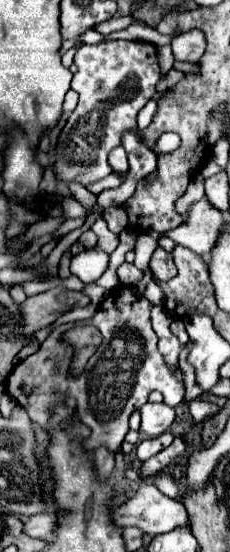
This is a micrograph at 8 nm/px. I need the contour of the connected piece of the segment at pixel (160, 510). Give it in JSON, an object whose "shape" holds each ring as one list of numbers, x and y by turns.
{"shape":[[131,467,126,470,125,474,128,479,138,483,139,490,137,490,137,494,131,500,127,500,123,506,119,506,119,508,113,510,113,518,115,518,117,526,121,526,121,528,125,528,125,526,137,526,145,534,153,534,153,536,171,532,171,530,181,528,181,526,189,526,189,514,187,514,185,506,181,504,181,500,167,498,165,494,161,494,157,490,157,486,153,486,147,480,143,480]]}

